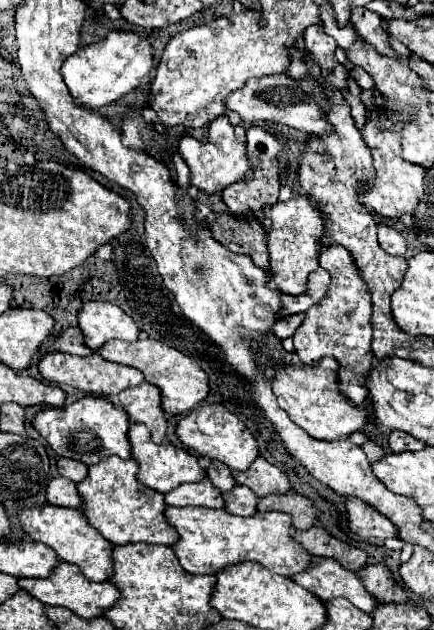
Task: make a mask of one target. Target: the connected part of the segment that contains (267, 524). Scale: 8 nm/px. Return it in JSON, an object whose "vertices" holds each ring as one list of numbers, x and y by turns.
{"vertices":[[167,507,165,521,179,533,179,539,171,545,171,549,187,573,215,575,223,569,223,565,253,561,279,575,293,575,307,569,311,561,311,555,291,539,291,521,287,513,271,511,255,513,251,517,235,517,225,513,225,509]]}

